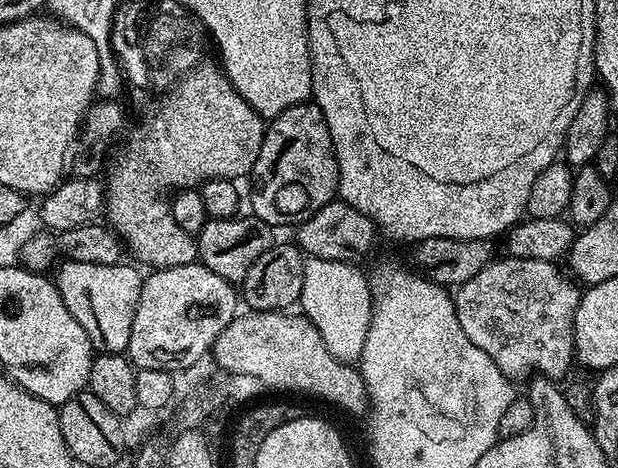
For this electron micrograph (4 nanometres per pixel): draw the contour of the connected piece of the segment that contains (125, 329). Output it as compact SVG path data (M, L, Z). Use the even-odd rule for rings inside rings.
M68 259L59 264L60 272L54 282L66 309L74 313L74 321L86 329L93 348L97 352L119 355L127 352L130 341L130 325L134 325L134 313L138 309L138 297L142 293L145 276L139 266L131 267L128 261L114 265L90 265Z

